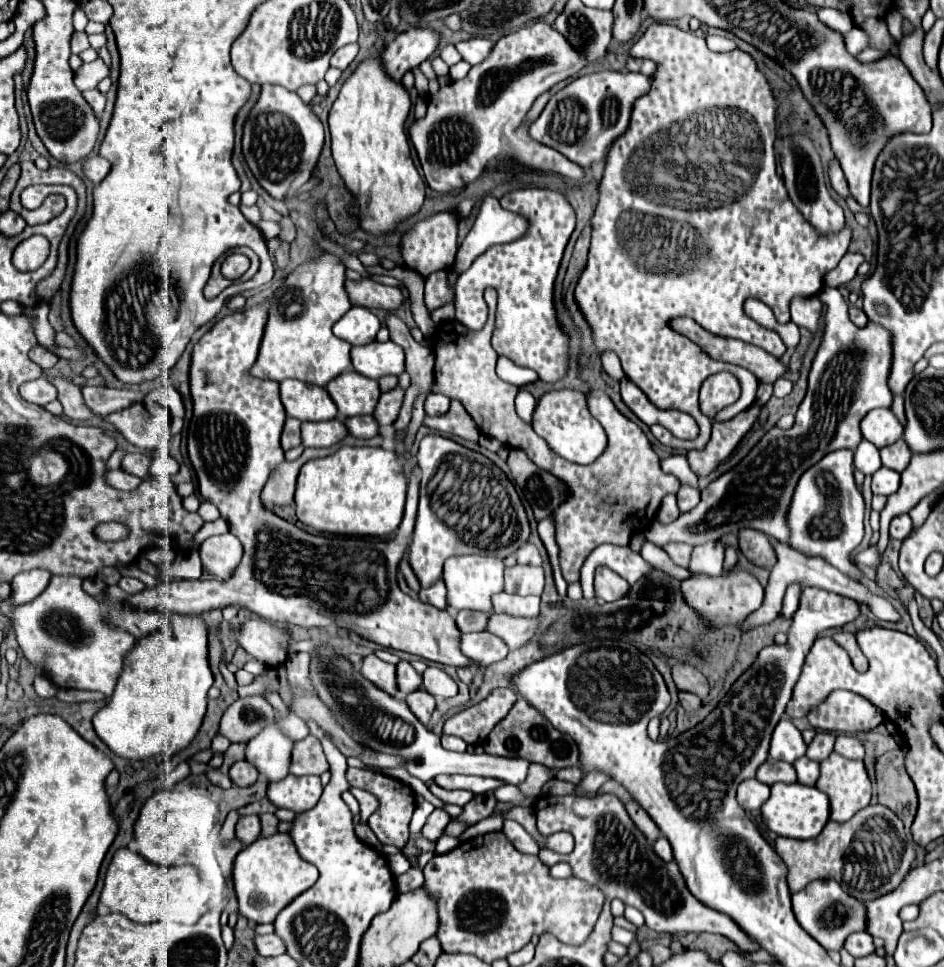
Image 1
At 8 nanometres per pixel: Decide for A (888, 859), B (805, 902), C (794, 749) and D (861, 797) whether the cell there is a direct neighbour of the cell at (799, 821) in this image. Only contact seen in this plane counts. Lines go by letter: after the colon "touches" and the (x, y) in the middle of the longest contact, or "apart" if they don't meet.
A: touches (803, 839)
B: apart
C: apart
D: touches (827, 798)

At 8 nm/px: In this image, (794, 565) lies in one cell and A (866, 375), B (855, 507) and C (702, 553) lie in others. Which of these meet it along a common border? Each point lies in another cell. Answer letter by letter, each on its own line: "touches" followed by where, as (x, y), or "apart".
A: touches (780, 542)
B: touches (826, 561)
C: apart

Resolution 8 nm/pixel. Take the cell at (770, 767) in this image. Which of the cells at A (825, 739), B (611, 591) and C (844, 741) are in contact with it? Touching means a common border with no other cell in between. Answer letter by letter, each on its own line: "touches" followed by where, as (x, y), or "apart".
A: apart
B: apart
C: apart

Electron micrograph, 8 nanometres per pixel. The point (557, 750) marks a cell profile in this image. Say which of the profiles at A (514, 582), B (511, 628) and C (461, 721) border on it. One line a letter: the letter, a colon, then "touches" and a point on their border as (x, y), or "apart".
A: apart
B: apart
C: touches (502, 718)

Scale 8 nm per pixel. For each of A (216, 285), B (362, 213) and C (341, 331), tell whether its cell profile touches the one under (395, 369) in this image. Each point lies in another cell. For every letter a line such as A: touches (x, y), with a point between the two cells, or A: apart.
A: apart
B: apart
C: touches (363, 344)

